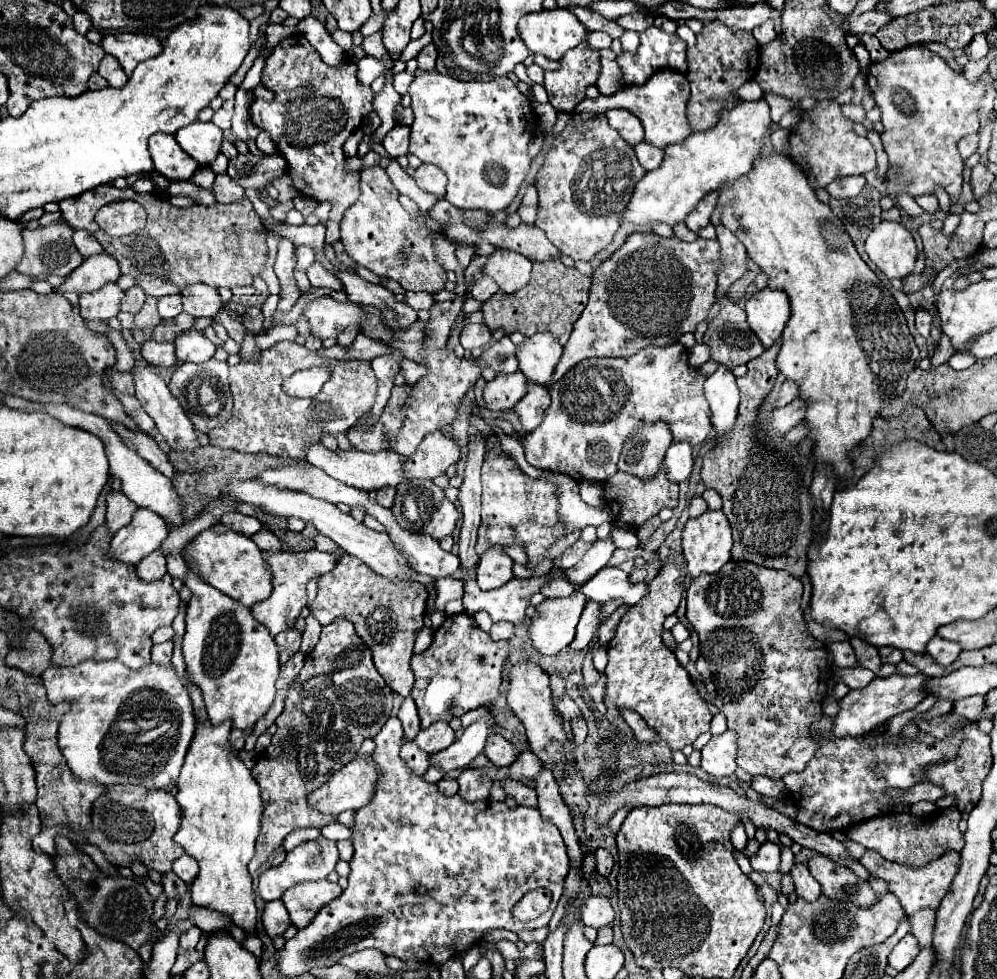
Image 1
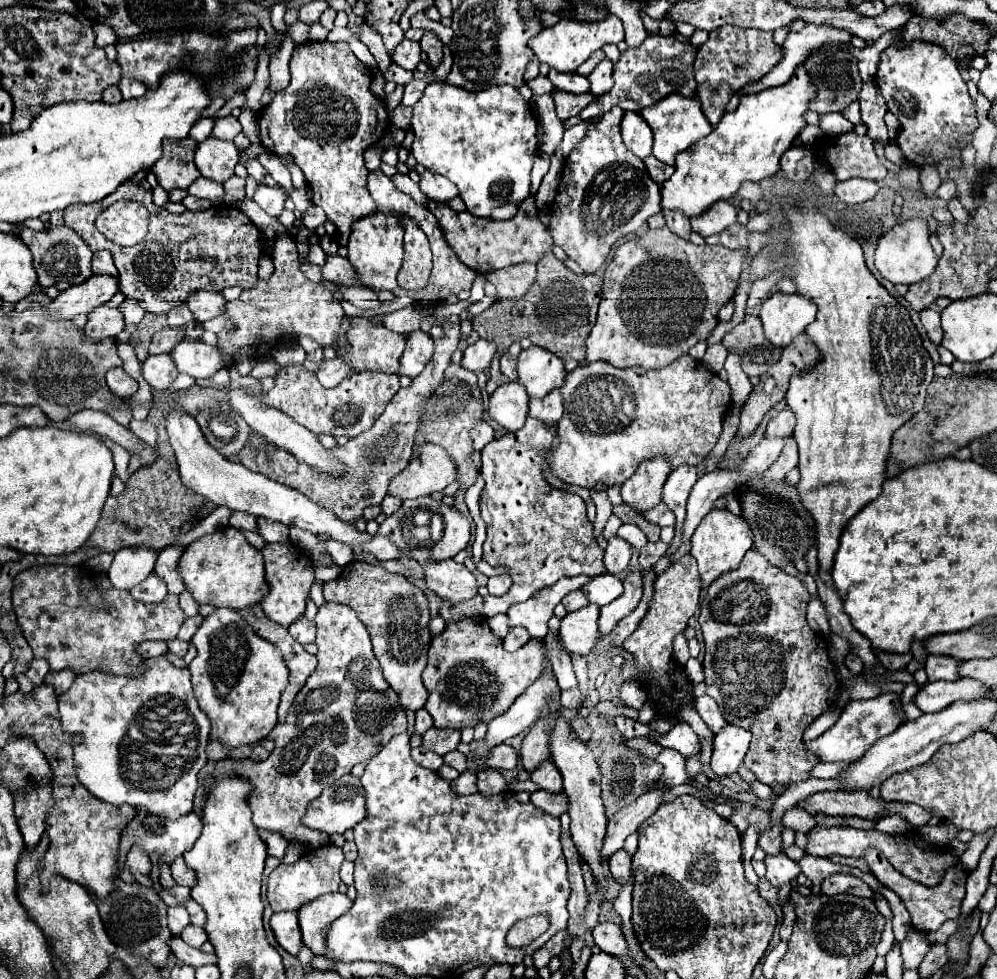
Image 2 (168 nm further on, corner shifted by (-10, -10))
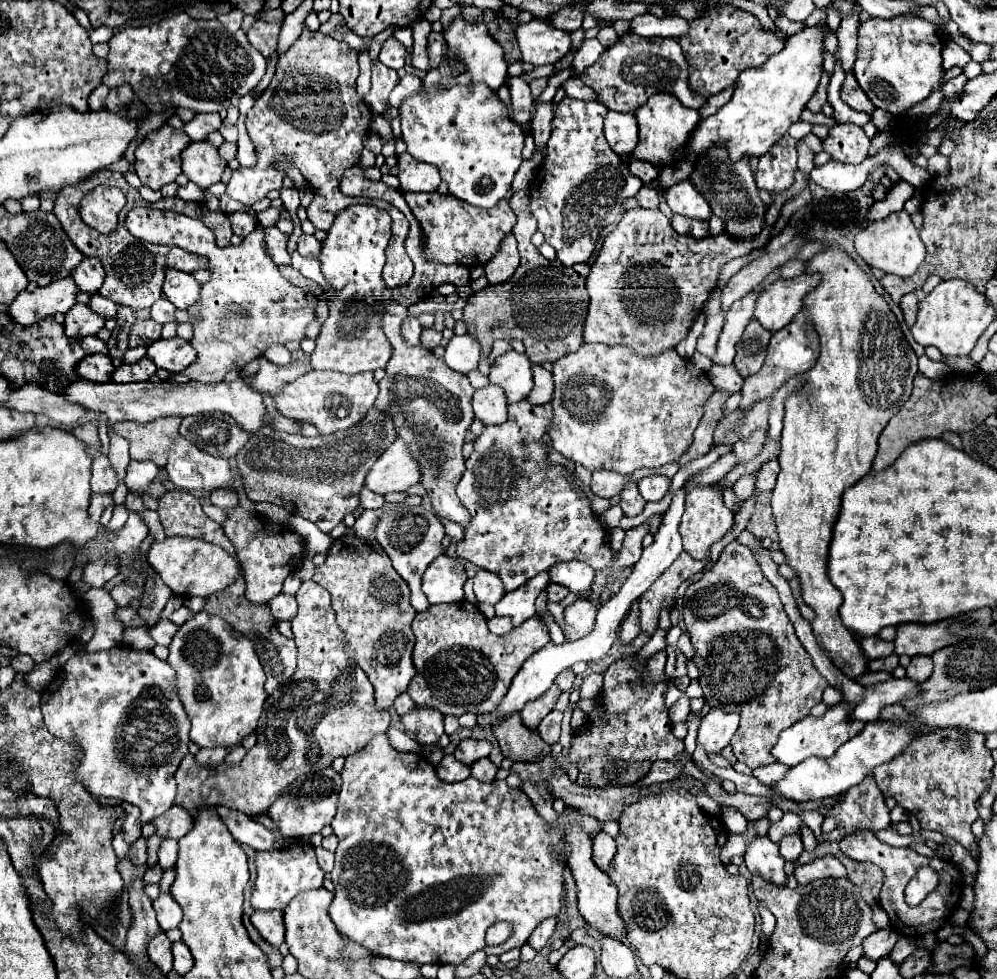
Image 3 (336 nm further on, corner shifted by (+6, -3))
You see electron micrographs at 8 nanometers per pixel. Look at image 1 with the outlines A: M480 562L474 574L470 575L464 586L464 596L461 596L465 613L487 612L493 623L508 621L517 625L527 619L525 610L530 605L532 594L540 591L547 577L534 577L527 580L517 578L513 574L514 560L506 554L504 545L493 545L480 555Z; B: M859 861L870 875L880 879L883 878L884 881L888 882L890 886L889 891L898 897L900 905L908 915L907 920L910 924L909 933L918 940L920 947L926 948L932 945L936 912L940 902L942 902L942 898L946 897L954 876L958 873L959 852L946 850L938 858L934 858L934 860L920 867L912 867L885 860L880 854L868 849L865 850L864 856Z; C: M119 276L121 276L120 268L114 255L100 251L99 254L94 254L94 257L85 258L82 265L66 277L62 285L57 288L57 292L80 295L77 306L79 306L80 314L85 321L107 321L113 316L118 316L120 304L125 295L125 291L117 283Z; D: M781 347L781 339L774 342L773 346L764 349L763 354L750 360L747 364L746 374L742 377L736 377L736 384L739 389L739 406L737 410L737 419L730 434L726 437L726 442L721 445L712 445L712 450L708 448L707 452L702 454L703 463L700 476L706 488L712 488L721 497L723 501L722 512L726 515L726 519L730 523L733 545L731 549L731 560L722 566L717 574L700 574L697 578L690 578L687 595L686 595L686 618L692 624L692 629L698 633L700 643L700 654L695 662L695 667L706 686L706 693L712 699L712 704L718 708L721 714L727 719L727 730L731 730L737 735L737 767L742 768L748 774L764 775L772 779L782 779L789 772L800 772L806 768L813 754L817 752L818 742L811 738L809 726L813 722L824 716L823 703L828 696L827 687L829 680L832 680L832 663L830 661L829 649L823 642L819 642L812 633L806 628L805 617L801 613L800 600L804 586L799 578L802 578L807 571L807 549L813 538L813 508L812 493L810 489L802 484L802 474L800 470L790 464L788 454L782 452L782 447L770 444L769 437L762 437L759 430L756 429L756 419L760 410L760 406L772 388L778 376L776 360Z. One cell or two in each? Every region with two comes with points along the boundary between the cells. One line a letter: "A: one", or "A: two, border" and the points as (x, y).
A: two, border (475, 574), (477, 585), (483, 590), (494, 589), (515, 577)
B: two, border (936, 909), (922, 907), (908, 915)
C: two, border (116, 282), (107, 281), (93, 291), (80, 295)
D: two, border (731, 559), (734, 561), (751, 561), (764, 567), (783, 569), (798, 579)

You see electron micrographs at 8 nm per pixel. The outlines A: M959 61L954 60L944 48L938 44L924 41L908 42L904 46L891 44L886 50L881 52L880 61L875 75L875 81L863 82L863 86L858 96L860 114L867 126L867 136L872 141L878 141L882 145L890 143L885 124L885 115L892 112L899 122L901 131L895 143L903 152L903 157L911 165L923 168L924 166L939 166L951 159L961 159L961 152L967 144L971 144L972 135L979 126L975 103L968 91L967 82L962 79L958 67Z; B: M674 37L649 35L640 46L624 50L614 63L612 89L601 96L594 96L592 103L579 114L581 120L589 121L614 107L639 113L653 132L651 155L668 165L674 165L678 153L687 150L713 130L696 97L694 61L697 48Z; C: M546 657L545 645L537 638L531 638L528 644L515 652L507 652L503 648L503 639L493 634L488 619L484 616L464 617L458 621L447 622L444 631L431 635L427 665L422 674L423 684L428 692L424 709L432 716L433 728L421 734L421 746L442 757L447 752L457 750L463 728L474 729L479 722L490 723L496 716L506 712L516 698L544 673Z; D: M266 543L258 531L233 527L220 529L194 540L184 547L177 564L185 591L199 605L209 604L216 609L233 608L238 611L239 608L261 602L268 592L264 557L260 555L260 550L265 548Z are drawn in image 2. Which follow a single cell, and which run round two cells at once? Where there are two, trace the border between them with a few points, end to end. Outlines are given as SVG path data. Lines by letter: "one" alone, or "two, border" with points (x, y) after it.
A: two, border (875, 81), (882, 96), (889, 110)
B: two, border (695, 97), (685, 97), (679, 93), (670, 93), (651, 105), (644, 107), (639, 113)
C: two, border (433, 727), (457, 728), (460, 731)
D: two, border (239, 529), (239, 532), (259, 551)

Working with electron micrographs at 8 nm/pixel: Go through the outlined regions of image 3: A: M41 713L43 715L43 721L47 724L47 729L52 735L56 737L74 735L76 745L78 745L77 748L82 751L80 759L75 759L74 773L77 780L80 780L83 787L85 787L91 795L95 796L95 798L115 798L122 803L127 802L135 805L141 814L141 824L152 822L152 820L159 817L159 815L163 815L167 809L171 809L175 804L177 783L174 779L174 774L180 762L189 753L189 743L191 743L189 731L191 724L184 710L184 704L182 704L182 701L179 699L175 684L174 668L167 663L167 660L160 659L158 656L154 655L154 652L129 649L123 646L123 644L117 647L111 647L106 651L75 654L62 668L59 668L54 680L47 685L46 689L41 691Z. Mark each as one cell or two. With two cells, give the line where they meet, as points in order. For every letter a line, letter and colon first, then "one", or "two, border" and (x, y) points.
A: one

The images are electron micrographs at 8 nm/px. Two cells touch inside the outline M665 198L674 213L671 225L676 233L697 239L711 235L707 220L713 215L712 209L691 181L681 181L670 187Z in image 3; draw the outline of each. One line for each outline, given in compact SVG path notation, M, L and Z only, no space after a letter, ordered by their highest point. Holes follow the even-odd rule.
M681 181L670 187L665 192L665 198L674 214L704 221L713 215L710 204L691 181Z
M674 214L671 218L671 225L674 231L679 233L679 235L689 235L697 237L697 239L703 239L703 237L711 235L708 232L708 222L701 219Z

